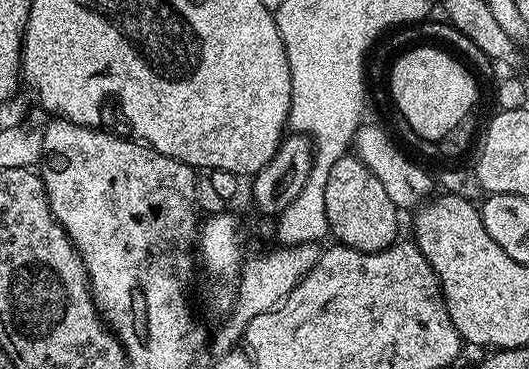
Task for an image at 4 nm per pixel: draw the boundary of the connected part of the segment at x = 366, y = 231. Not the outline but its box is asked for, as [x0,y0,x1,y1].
[327,156,399,252]

